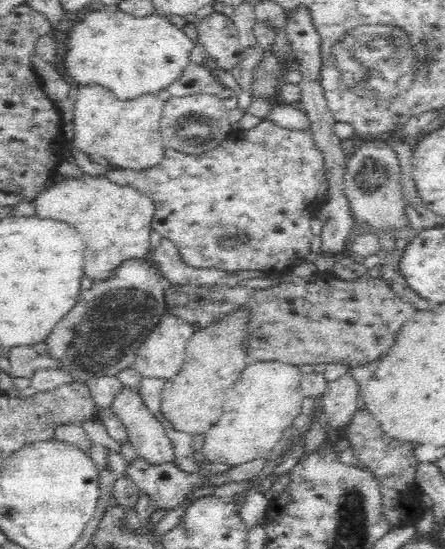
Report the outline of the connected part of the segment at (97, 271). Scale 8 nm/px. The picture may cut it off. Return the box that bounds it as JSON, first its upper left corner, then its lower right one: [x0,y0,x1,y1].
[32,175,155,282]

